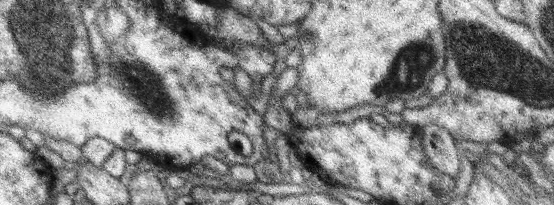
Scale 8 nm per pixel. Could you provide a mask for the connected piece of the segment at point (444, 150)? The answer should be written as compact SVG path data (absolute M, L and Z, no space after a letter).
M435 124L419 128L419 131L425 156L433 169L441 175L458 180L461 162L458 156L457 142L453 136Z

